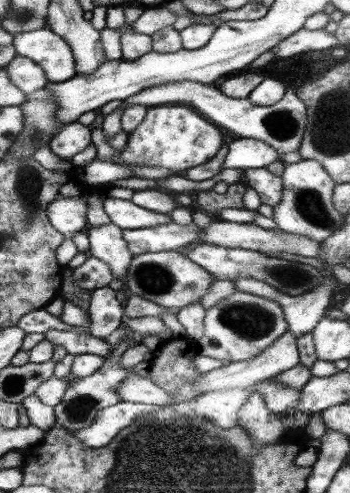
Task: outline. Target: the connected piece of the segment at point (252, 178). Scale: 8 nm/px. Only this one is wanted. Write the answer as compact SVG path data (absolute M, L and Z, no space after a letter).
M266 168L245 170L243 182L257 191L261 202L275 208L283 197L283 180Z

